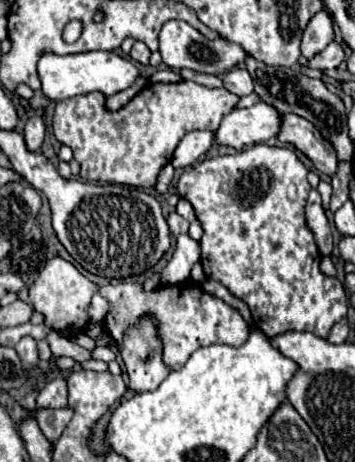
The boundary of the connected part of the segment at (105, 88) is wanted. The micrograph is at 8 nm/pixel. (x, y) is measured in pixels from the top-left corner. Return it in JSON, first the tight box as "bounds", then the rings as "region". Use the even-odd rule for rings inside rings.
{"bounds":[37,52,139,100],"region":[[[83,52],[83,54],[69,54],[69,56],[43,54],[37,70],[41,78],[41,90],[49,100],[65,100],[71,96],[81,96],[91,92],[113,96],[125,88],[131,88],[139,76],[137,66],[115,52]]]}

